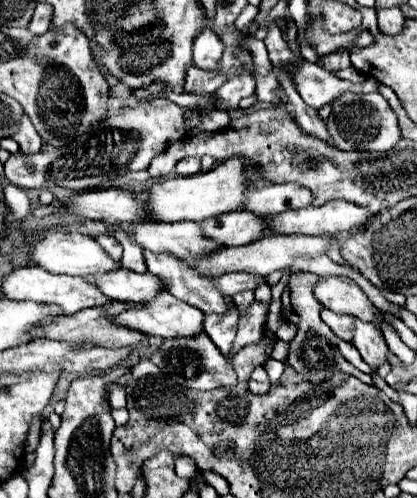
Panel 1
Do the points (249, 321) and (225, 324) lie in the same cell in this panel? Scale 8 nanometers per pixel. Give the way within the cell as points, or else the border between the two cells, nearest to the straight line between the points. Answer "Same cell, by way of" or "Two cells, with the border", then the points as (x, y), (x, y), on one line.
Two cells, with the border (226, 357), (227, 355), (229, 355), (230, 350), (232, 349), (232, 344), (237, 332), (239, 322), (239, 313)

